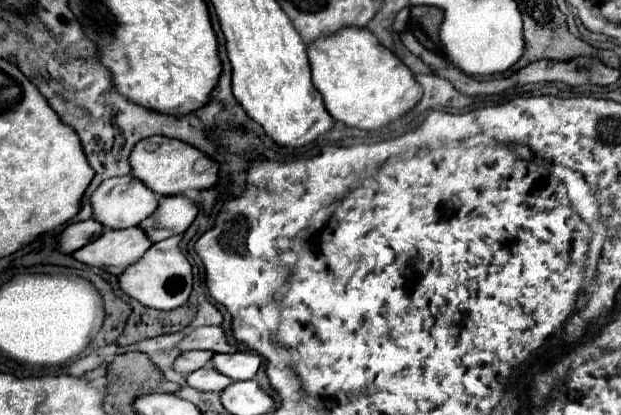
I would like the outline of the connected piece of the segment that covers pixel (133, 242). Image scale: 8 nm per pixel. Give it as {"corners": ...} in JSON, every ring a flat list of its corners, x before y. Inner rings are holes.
{"corners":[[139,226,125,230,105,230,103,236,79,248,73,258,121,276,127,266,137,262,151,246,153,242]]}

